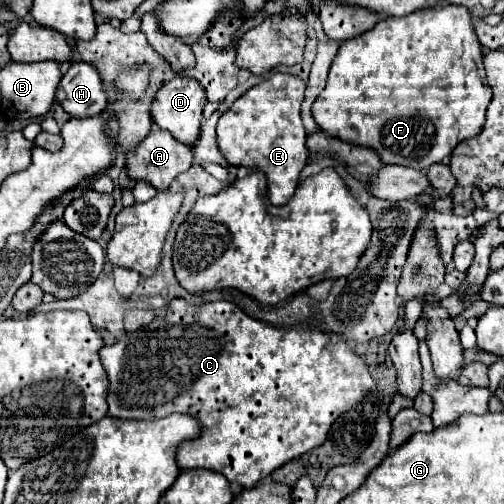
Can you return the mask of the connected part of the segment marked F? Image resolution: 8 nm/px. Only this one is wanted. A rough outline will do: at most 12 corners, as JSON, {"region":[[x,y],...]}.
{"region":[[467,7],[341,43],[313,117],[415,169],[485,123]]}

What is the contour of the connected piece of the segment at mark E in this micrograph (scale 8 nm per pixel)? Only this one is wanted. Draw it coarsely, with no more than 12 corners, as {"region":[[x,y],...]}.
{"region":[[275,73],[219,117],[231,165],[285,205],[307,161],[305,81]]}

